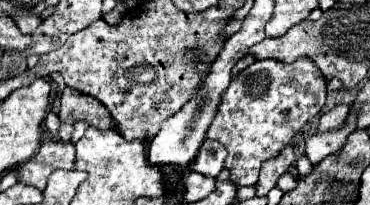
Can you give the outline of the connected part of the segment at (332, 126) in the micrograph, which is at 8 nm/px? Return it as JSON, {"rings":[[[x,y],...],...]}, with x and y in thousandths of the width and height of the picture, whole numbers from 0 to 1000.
{"rings":[[[908,517],[908,527],[897,527],[892,546],[876,556],[876,576],[865,566],[865,595],[859,595],[859,654],[914,634],[914,624],[930,605],[930,576],[935,576],[935,517]]]}

